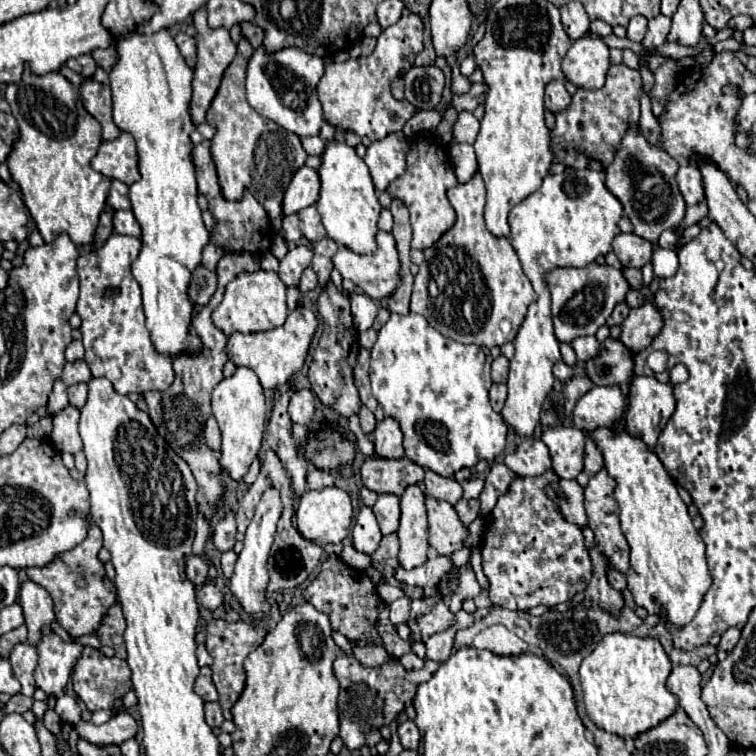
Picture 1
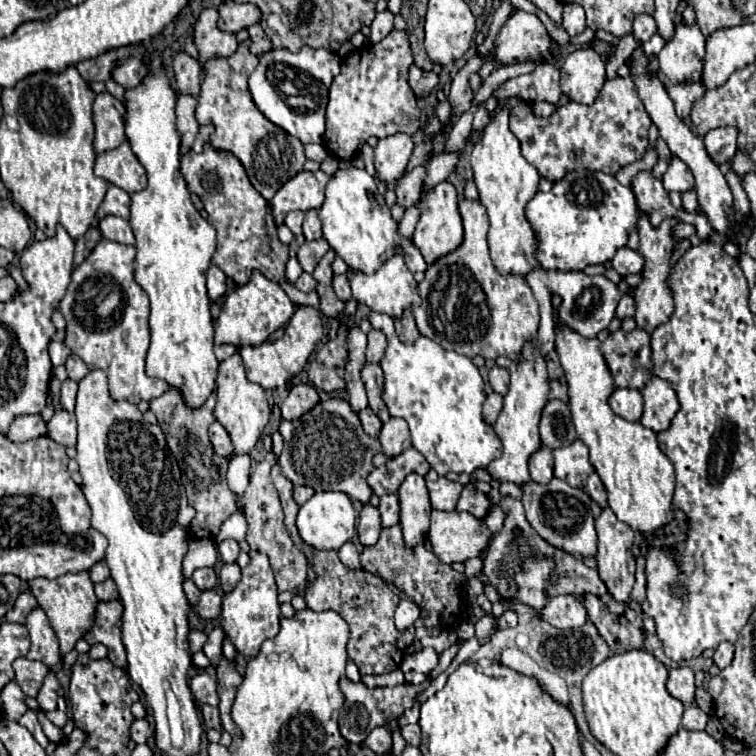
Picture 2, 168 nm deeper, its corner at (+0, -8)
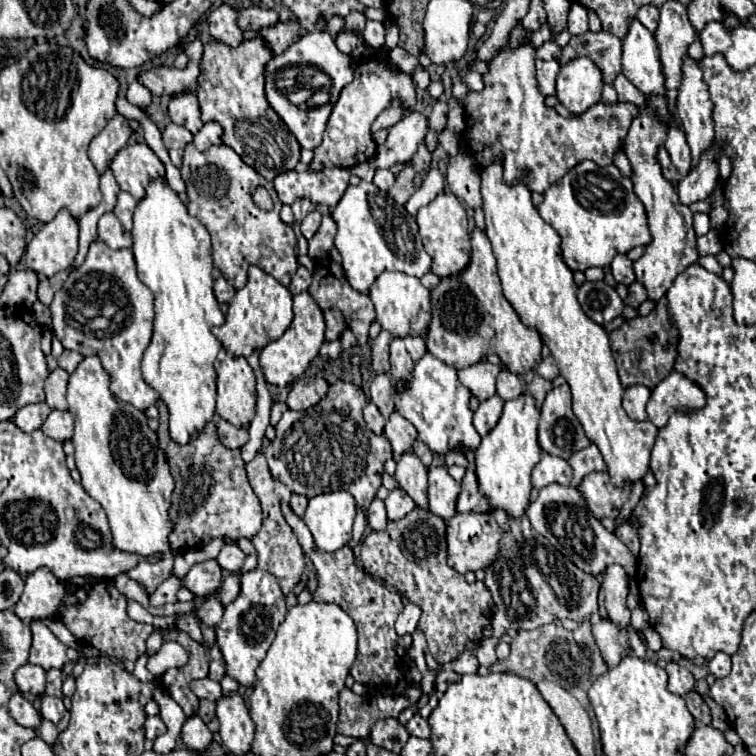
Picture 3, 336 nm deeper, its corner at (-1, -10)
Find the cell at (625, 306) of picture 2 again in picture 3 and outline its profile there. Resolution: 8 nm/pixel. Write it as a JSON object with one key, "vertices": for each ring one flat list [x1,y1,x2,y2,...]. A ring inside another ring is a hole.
{"vertices":[[634,282,632,286,628,286,628,298,626,298,626,304,628,304,628,306,638,308,646,298,648,298,646,288,644,288,640,282]]}

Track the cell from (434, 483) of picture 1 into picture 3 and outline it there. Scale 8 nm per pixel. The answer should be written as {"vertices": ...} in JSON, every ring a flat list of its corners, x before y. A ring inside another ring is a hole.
{"vertices":[[432,466,428,472,428,510,442,518,456,514,456,498,460,484,448,474,446,466]]}

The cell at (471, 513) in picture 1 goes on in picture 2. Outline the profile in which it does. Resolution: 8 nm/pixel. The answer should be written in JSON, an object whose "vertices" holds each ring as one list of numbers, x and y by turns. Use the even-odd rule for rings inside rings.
{"vertices":[[467,484,467,486,463,488,461,498,459,498,456,506,456,510,459,510,459,512,469,512,469,514,473,514,473,516,479,518,479,520,483,520,483,518,487,516,489,508,491,508,491,502,489,502,487,494,475,492,471,484]]}

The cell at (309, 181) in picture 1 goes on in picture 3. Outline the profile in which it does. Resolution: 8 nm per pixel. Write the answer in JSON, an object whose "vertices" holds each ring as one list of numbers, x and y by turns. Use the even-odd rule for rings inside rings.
{"vertices":[[328,168,320,172,286,170,278,174,272,180,272,184,282,204,292,204,296,202,296,198,308,198,332,210,346,192,348,180,350,180,348,168]]}

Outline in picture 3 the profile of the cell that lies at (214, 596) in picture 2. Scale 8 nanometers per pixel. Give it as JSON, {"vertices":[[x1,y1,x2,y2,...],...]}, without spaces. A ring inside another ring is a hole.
{"vertices":[[212,596,212,598,208,598,208,600,196,610,196,616,200,618,200,622,202,622,204,626,214,628,214,626,220,624,220,620,222,620,222,612,224,612,224,606,220,604,218,598]]}

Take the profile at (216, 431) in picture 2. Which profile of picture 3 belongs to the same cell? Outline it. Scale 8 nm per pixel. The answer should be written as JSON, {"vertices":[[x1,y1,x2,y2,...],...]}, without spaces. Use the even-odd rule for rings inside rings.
{"vertices":[[218,420,218,440,228,448,242,448,248,442,248,426,234,426,228,420]]}

